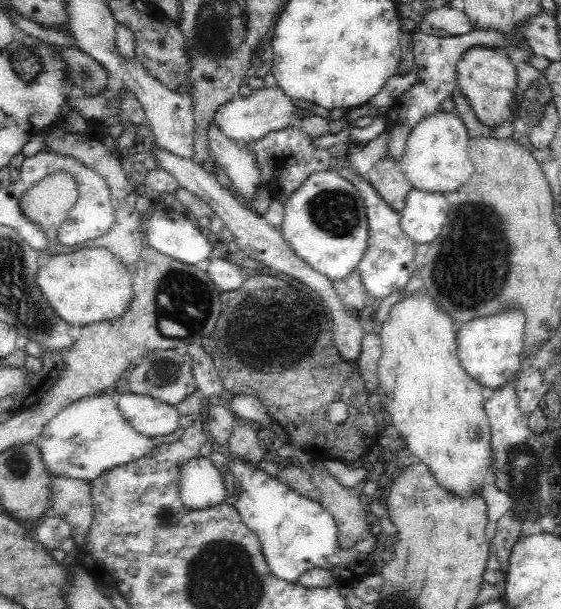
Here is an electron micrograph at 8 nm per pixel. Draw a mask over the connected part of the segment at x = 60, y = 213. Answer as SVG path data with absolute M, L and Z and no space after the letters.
M57 171L48 174L45 178L36 182L29 190L24 192L19 200L19 208L21 213L31 221L31 223L39 227L39 231L43 232L47 238L47 253L61 254L61 252L70 254L75 249L69 248L61 244L59 239L60 226L65 222L68 217L68 212L74 207L76 200L78 199L78 188L76 187L77 182L73 179L73 175Z

